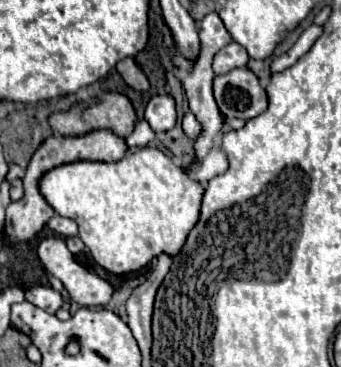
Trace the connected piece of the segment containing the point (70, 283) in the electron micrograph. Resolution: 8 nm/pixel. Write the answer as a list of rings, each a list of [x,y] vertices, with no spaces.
[[[44,238],[38,244],[38,256],[52,276],[62,280],[70,298],[80,306],[106,306],[112,298],[112,286],[98,274],[82,268],[62,238]]]

